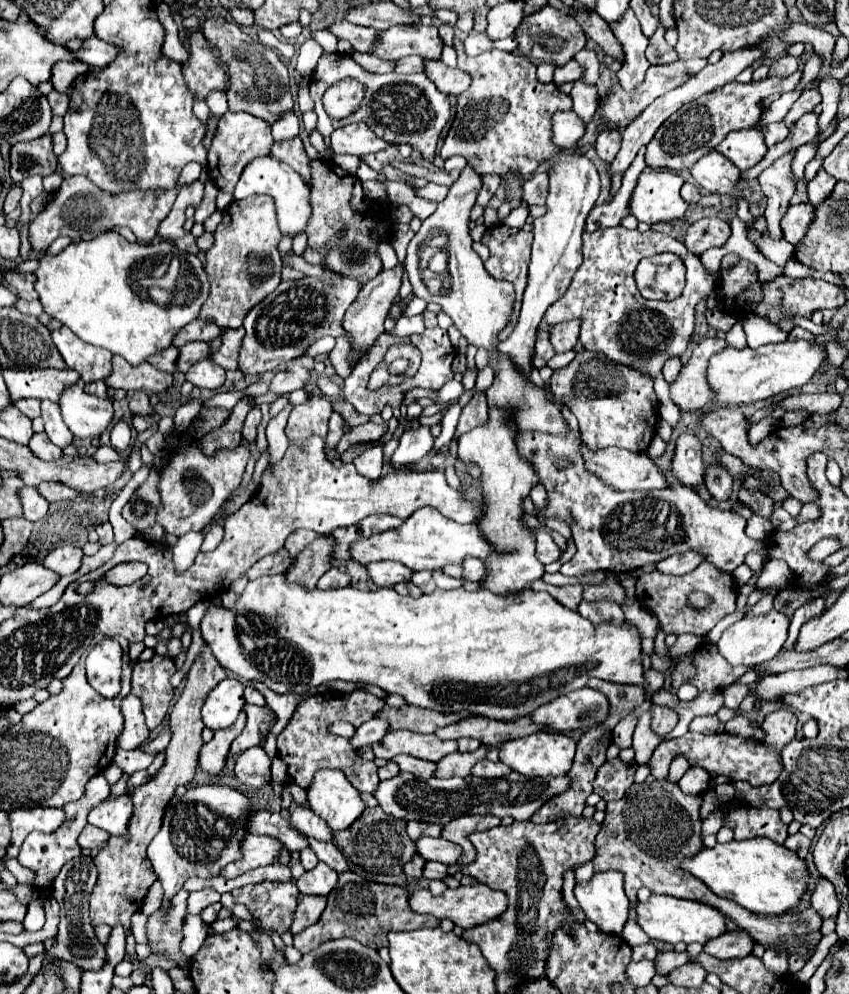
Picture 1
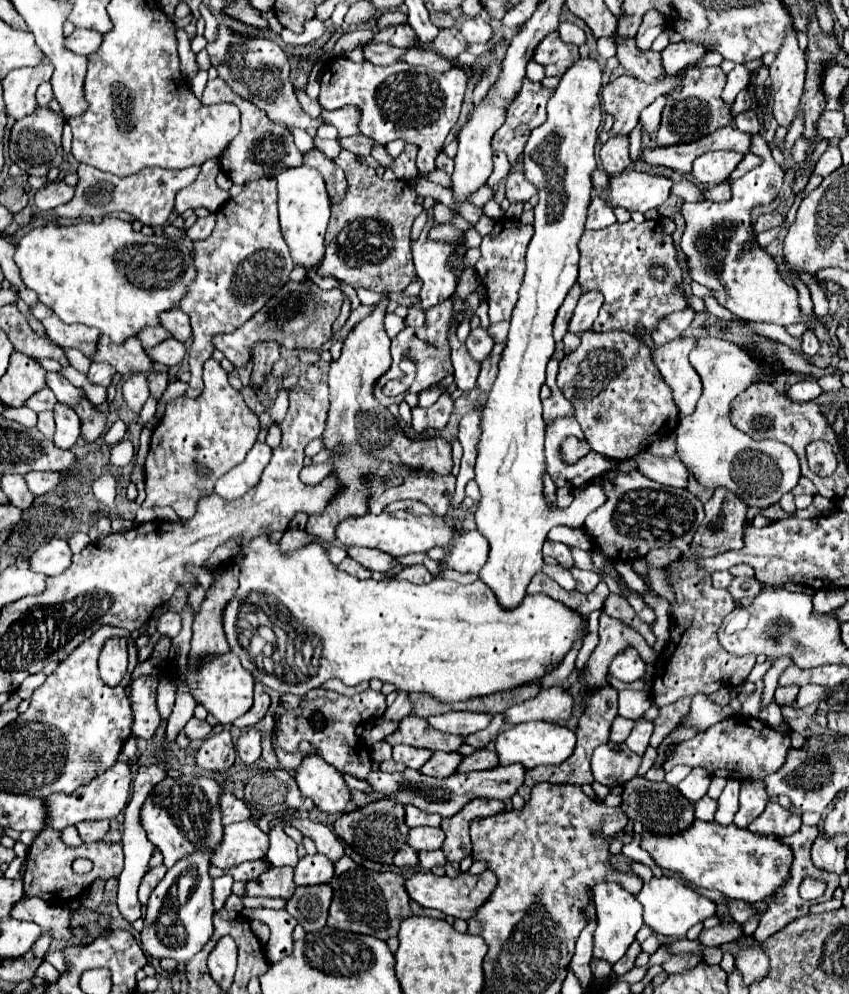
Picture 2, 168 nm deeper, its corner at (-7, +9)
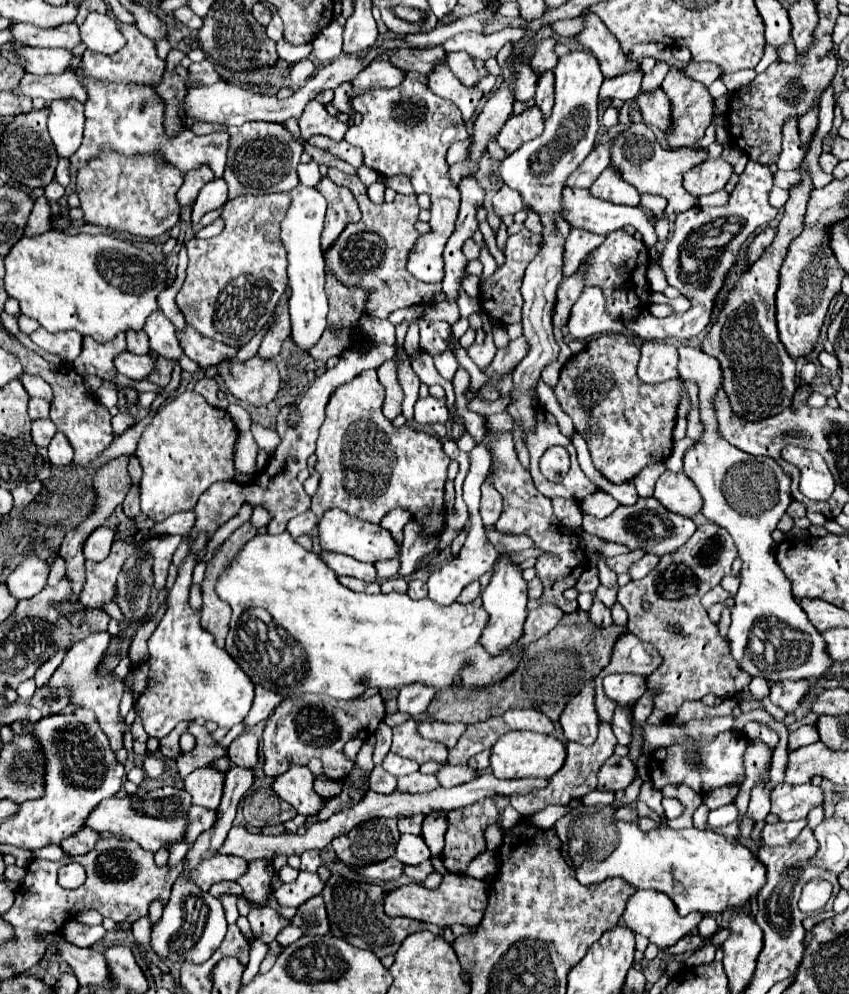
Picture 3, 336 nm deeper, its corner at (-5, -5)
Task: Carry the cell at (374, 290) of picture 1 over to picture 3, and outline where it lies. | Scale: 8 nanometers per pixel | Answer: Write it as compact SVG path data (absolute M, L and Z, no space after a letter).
M376 370L360 372L350 384L338 386L330 396L326 420L316 442L320 486L312 498L312 512L322 518L330 508L342 508L354 518L378 524L384 514L400 506L424 524L424 532L434 534L434 528L438 530L434 511L444 512L444 486L450 458L440 438L416 432L410 426L394 428L382 416L382 400L384 392Z

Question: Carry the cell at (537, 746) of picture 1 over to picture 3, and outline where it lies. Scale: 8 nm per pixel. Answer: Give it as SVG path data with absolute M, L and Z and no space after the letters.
M516 730L504 734L492 748L490 766L498 778L552 778L566 760L566 746L552 734L534 734L528 730Z

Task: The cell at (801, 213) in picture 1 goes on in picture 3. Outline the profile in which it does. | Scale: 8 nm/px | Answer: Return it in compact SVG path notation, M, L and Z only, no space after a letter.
M766 228L764 232L760 232L754 240L752 240L752 244L748 246L748 262L756 262L758 260L758 256L764 252L764 248L768 246L768 244L772 244L772 238L774 238L774 230L770 230L770 228Z

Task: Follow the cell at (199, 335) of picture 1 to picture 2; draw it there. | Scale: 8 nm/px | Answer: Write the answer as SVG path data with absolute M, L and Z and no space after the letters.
M180 308L162 312L162 314L160 314L160 324L172 334L172 338L176 338L176 340L180 340L180 342L186 342L186 340L190 338L190 334L192 334L188 316L186 316Z

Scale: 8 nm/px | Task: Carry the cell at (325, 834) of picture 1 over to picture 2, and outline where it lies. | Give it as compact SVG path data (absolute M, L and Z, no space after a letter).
M292 782L292 786L288 788L288 794L286 794L286 800L284 800L284 808L292 808L296 812L300 812L300 810L310 812L314 808L314 802L310 798L302 796L300 790L298 790L298 786Z

